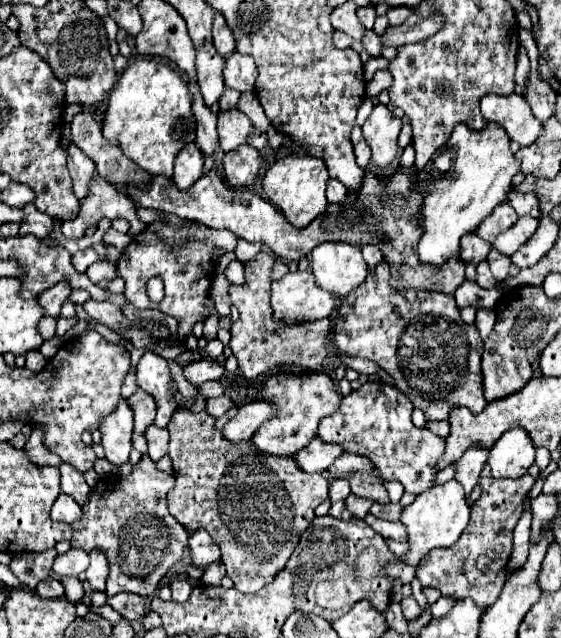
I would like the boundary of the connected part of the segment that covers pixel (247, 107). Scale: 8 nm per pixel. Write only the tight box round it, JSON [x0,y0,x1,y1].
[237,92,271,132]

